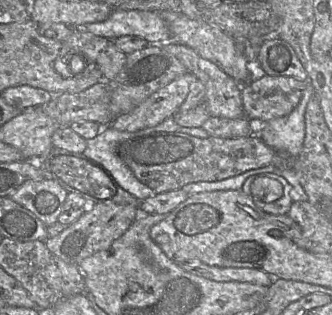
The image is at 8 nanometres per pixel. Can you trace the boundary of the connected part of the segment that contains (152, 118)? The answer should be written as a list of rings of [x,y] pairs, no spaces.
[[[190,72],[177,77],[166,86],[158,89],[156,92],[147,97],[131,112],[115,117],[110,126],[120,131],[136,132],[141,129],[158,125],[166,118],[172,117],[178,111],[180,105],[184,102],[188,95],[190,85],[196,79],[197,78]]]

